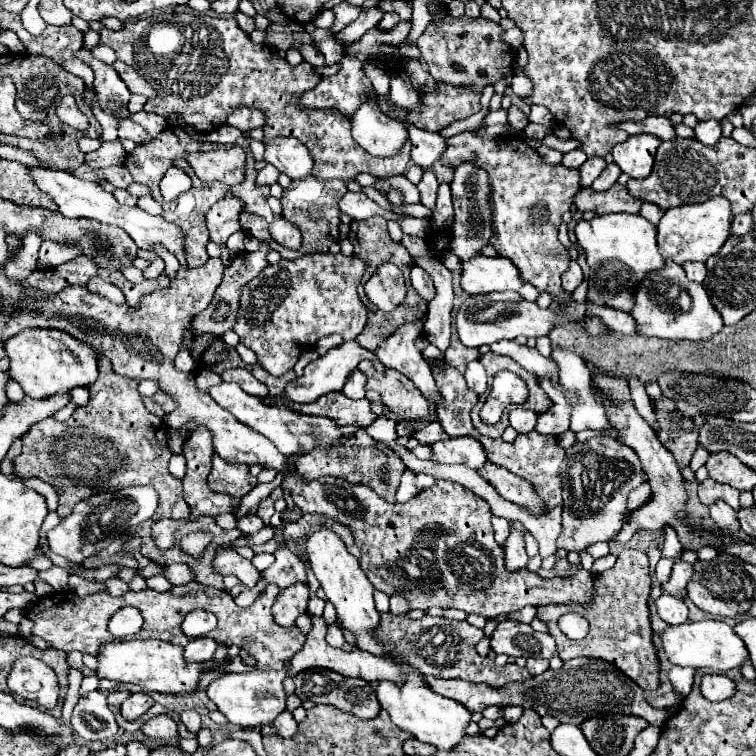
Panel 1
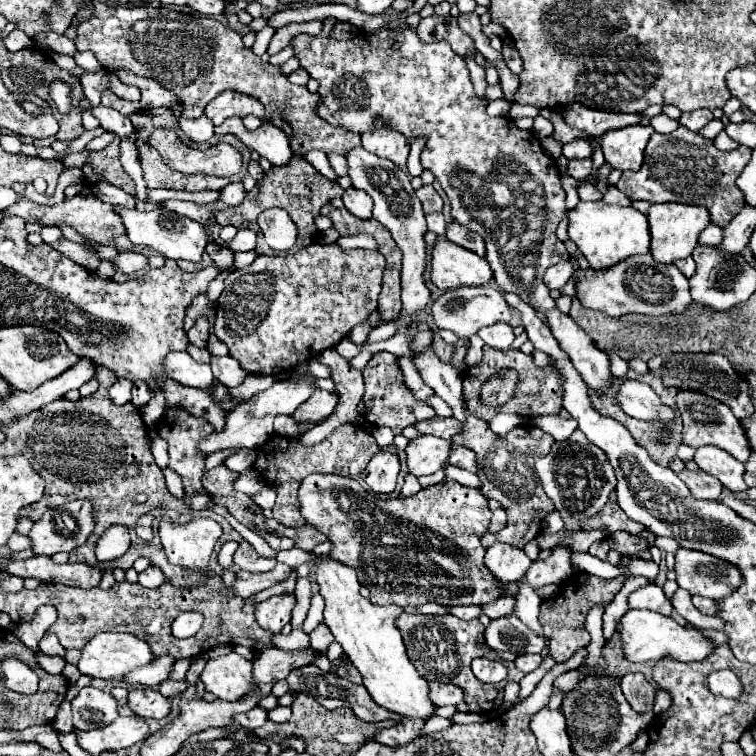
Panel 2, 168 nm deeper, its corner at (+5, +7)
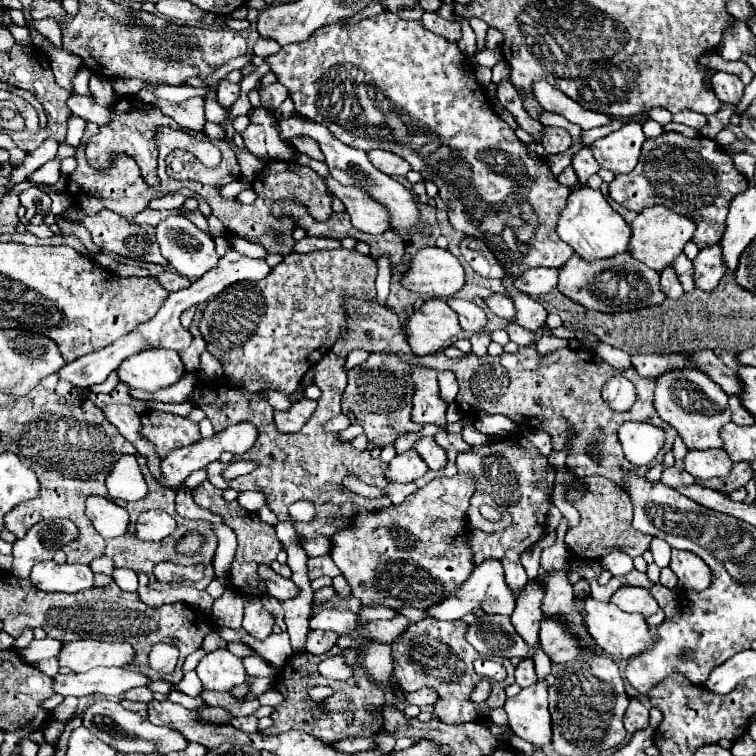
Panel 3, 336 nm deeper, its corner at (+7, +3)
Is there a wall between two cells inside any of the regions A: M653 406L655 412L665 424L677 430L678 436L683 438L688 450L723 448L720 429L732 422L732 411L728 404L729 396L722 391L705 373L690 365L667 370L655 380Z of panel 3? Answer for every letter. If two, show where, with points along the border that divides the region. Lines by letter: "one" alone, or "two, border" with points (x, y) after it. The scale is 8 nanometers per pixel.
A: one

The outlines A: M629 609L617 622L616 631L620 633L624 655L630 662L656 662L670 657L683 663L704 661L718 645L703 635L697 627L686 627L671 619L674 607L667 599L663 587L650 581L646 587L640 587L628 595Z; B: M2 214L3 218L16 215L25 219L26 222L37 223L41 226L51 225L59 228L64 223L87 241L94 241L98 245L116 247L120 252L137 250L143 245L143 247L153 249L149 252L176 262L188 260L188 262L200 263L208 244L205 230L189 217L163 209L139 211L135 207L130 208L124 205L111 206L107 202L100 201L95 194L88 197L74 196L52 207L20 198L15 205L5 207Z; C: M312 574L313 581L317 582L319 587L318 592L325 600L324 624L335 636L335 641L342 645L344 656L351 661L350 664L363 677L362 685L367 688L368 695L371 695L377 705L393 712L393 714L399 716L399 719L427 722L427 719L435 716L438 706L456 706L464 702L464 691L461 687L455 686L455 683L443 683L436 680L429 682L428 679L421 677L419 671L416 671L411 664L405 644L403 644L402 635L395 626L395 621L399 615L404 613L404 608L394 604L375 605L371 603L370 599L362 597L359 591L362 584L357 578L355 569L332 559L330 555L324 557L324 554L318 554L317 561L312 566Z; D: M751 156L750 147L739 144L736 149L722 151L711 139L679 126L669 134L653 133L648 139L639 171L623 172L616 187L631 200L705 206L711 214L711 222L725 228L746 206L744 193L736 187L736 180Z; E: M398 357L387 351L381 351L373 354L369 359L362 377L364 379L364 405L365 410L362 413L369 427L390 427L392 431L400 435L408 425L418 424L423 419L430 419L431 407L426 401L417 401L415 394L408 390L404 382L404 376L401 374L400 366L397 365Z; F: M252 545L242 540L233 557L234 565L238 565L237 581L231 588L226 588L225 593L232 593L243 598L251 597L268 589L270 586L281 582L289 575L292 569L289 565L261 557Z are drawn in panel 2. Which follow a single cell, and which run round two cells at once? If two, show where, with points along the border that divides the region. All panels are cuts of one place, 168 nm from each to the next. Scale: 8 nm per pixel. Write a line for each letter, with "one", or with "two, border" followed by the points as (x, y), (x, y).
A: two, border (629, 609), (650, 609), (669, 616)
B: two, border (113, 206), (112, 208), (120, 218), (128, 238), (138, 247)
C: two, border (430, 682), (430, 700), (438, 705)
D: one
E: one
F: two, border (277, 561), (268, 571), (250, 572), (248, 570), (240, 570)

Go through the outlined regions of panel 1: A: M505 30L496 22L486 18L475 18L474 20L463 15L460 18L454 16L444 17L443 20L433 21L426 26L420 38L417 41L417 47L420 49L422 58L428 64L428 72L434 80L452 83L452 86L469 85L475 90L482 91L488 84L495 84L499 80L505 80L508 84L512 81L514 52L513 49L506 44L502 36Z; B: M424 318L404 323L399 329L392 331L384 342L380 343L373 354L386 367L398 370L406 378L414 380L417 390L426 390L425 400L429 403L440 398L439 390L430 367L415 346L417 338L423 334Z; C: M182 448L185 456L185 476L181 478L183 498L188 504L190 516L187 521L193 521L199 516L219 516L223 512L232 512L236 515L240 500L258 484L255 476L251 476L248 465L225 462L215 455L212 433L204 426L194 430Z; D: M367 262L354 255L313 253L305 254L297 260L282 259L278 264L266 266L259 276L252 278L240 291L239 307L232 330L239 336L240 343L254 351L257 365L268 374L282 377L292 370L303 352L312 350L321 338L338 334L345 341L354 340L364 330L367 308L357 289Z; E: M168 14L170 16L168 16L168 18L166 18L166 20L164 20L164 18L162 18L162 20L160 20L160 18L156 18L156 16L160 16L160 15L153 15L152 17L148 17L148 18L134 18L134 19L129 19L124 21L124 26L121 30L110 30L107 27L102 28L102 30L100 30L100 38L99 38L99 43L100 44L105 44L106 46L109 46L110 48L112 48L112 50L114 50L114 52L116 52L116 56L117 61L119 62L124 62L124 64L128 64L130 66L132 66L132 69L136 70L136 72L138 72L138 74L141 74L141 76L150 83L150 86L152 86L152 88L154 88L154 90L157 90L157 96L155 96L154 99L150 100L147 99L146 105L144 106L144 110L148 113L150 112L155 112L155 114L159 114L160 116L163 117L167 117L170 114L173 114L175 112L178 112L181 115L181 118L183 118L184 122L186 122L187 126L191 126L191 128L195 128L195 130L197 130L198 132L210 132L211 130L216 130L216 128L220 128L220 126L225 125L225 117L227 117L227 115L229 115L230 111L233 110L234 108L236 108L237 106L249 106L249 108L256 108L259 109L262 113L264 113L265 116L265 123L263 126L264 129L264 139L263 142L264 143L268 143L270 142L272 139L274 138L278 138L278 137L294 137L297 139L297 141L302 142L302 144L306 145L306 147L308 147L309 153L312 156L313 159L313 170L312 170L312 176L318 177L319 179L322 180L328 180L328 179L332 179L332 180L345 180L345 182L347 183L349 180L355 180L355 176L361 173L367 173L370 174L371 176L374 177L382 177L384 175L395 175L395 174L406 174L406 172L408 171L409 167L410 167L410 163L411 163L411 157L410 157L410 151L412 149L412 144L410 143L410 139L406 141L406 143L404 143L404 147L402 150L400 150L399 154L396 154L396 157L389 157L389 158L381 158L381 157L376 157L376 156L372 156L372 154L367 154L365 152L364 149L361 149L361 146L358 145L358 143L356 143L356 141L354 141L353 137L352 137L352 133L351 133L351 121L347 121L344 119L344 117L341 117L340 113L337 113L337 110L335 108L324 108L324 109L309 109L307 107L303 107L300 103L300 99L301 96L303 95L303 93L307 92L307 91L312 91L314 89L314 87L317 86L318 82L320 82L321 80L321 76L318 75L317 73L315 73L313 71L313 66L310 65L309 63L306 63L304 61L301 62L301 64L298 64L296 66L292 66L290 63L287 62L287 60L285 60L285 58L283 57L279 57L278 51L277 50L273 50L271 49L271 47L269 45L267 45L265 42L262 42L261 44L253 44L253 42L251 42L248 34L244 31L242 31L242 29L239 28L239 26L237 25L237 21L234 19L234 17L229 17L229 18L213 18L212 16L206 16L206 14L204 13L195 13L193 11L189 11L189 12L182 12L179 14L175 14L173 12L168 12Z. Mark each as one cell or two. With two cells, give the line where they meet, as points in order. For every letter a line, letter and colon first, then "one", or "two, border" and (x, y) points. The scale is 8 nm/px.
A: one
B: one
C: two, border (215, 455), (211, 459), (206, 483), (210, 489), (227, 495), (230, 499), (231, 511)
D: one
E: one

